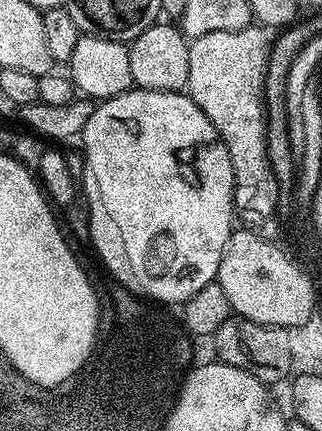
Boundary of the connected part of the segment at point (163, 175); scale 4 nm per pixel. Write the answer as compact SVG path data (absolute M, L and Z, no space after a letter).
M131 88L124 91L120 96L99 101L97 105L95 105L92 116L88 116L88 124L81 132L80 143L81 142L82 150L86 153L86 155L84 155L84 161L87 162L89 166L94 166L94 174L98 174L98 186L102 186L102 198L106 198L106 206L110 206L110 214L114 214L114 222L118 222L118 226L122 226L122 238L126 238L126 250L130 250L130 259L134 261L134 270L138 270L138 278L142 278L146 290L150 290L150 300L153 300L155 303L175 302L175 304L181 304L188 300L188 296L192 296L192 292L200 292L200 288L204 288L204 284L215 281L218 276L222 253L224 252L224 248L228 244L228 240L232 233L232 225L230 226L230 221L233 223L236 218L234 212L234 193L236 191L236 185L234 183L232 160L228 156L228 148L222 142L222 138L216 132L214 125L208 120L208 116L204 116L202 109L198 107L190 97L182 92L173 94L172 92L156 92L155 90L139 90L137 88Z

